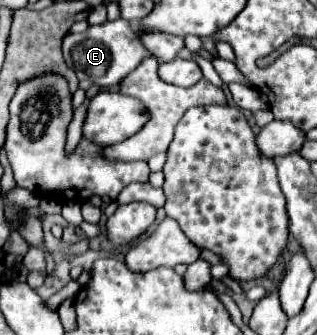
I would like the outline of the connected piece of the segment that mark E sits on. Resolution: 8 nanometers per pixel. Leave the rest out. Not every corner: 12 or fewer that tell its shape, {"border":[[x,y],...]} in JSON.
{"border":[[123,19],[61,43],[67,67],[117,85],[151,55]]}

